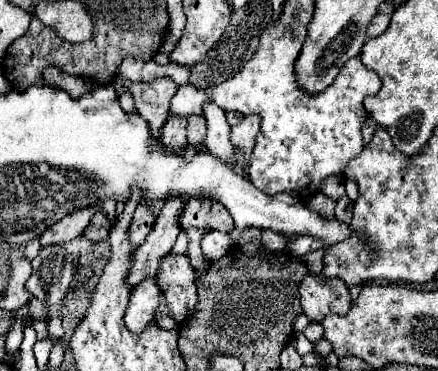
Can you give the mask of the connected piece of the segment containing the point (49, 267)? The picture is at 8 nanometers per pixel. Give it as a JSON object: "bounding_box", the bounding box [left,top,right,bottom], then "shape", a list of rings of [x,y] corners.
{"bounding_box":[27,236,91,338],"shape":[[[79,236],[75,240],[71,240],[69,244],[57,244],[57,246],[47,246],[47,248],[41,248],[41,252],[33,258],[33,274],[31,278],[27,280],[27,288],[29,292],[35,294],[35,298],[39,300],[49,300],[51,304],[51,320],[47,322],[49,326],[49,334],[51,336],[57,336],[57,338],[63,338],[63,328],[61,328],[61,300],[65,298],[69,286],[71,286],[71,278],[73,278],[73,260],[83,252],[83,250],[89,250],[91,248],[91,242],[85,238],[85,236]]]}

